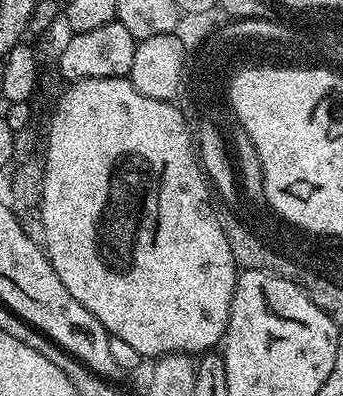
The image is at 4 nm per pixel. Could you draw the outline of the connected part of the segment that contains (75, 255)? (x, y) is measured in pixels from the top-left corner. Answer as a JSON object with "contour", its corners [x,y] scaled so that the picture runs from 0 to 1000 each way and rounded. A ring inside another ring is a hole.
{"contour":[[[382,197],[356,199],[239,199],[207,212],[210,220],[163,260],[163,283],[140,316],[140,374],[128,381],[122,409],[122,470],[114,477],[117,563],[128,571],[125,621],[152,662],[157,689],[204,730],[204,740],[297,821],[315,843],[367,861],[402,881],[411,902],[464,902],[504,891],[606,891],[644,864],[665,826],[671,760],[682,750],[694,682],[665,644],[665,616],[647,611],[636,553],[615,525],[612,462],[577,399],[566,369],[566,341],[516,263],[501,255],[426,245],[391,225]]]}

